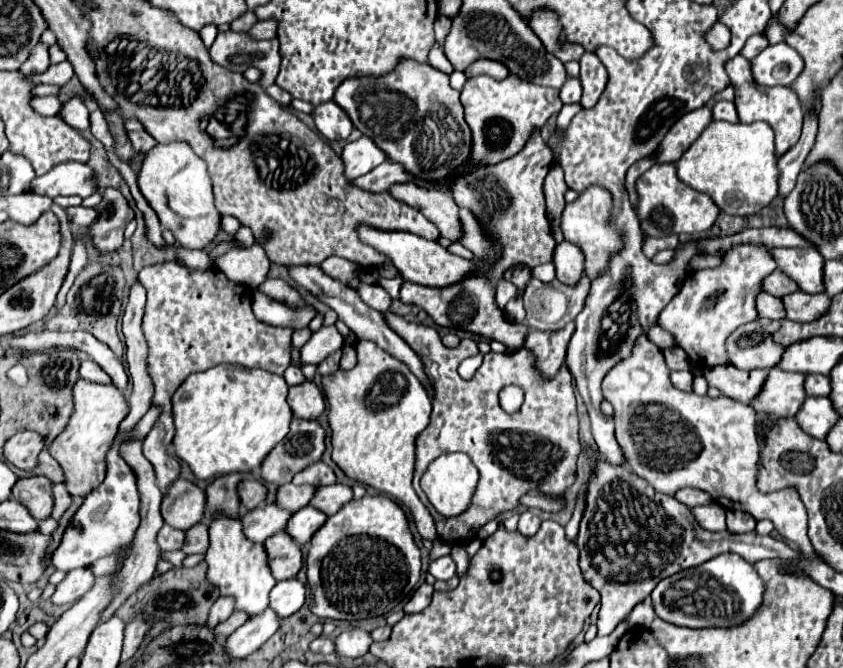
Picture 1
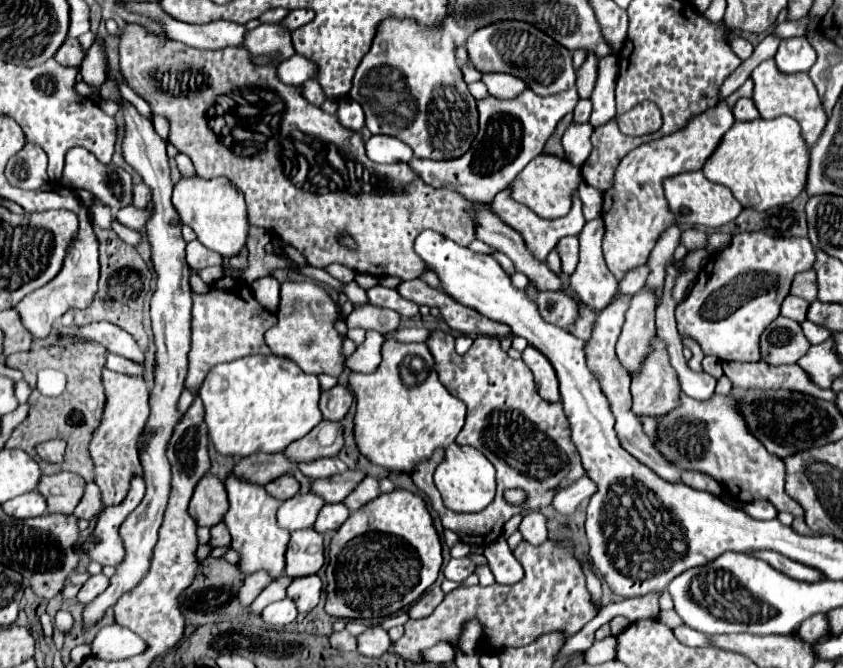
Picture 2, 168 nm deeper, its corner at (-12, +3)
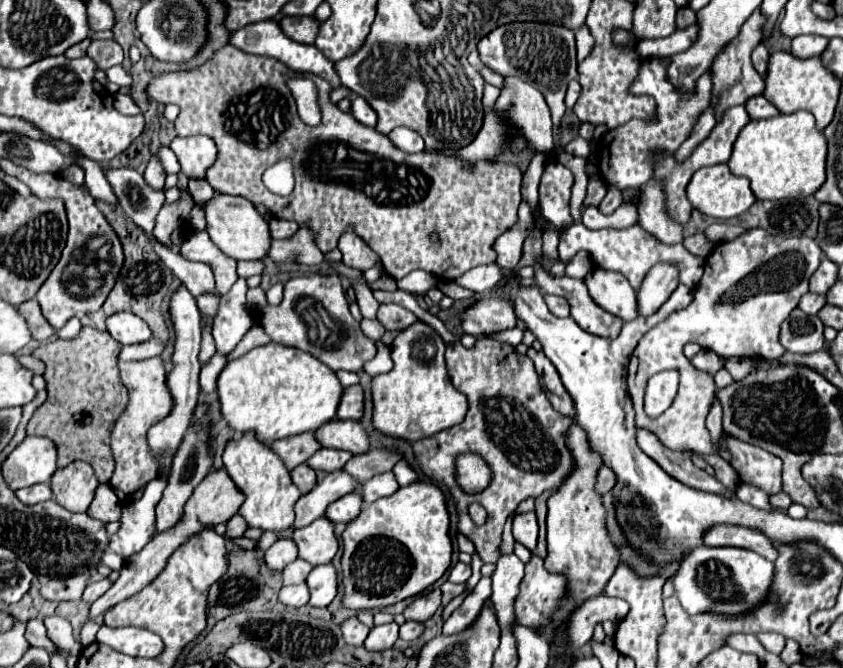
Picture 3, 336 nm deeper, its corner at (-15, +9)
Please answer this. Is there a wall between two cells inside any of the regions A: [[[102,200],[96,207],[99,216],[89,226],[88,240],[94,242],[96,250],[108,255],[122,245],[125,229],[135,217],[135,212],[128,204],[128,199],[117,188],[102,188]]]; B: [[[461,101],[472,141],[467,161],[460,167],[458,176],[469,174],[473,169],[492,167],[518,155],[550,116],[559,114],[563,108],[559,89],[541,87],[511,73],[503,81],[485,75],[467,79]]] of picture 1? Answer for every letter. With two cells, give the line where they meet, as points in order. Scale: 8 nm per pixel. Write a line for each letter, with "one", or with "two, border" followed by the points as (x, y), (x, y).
A: one
B: one

